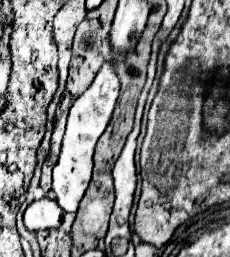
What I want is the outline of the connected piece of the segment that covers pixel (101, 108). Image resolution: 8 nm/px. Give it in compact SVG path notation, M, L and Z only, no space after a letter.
M105 64L99 74L95 76L93 84L73 102L67 118L67 130L63 136L63 148L59 154L59 162L53 168L53 192L57 196L59 206L65 212L77 212L79 202L91 182L91 170L93 170L93 150L99 140L99 136L105 132L111 112L115 108L115 102L119 98L119 78L115 74L115 68L111 64Z

